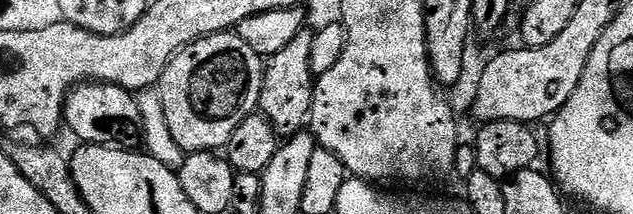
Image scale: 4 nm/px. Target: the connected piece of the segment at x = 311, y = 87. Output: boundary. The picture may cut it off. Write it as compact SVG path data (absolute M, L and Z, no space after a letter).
M303 28L295 39L277 55L266 58L263 66L263 86L258 112L268 121L280 138L294 137L308 124L315 94L315 81L309 67L309 51L313 49L315 33Z

